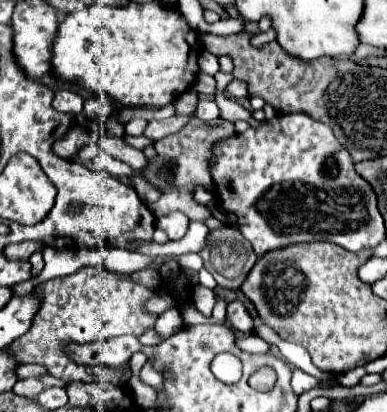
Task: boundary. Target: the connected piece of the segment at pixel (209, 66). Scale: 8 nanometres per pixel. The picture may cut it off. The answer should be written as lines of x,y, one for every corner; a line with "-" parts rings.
202,52
202,54
200,54
198,66
200,66
200,72
204,72
204,74
216,74
216,72
220,72
218,56
214,56
214,54
210,54
210,52

